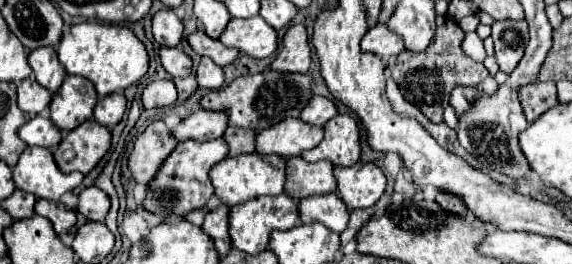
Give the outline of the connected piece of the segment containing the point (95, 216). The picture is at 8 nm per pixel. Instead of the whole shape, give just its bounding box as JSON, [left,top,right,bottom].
[77,185,111,221]

